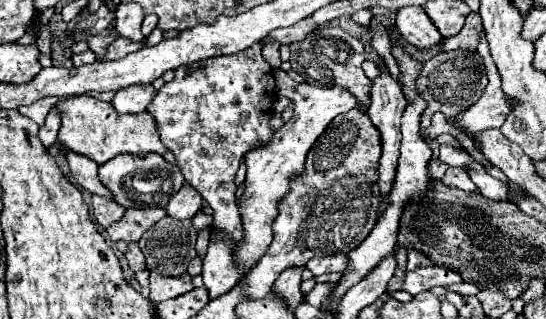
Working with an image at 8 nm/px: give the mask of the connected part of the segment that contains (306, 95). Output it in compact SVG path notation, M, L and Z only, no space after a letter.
M282 69L276 71L274 77L276 77L278 95L286 95L294 103L294 115L290 121L284 123L284 127L278 133L274 133L268 145L246 153L246 167L248 167L246 191L238 201L242 223L244 223L244 241L238 245L238 251L236 251L236 261L244 275L266 253L268 239L272 239L270 225L276 219L276 205L288 193L288 181L304 171L304 161L314 141L320 137L320 133L324 133L324 129L330 125L330 121L336 115L348 113L350 109L360 107L358 99L352 93L348 93L344 87L336 87L336 85L316 87L310 83L296 83Z

